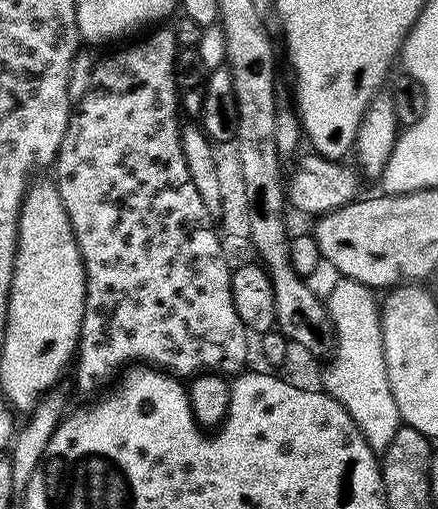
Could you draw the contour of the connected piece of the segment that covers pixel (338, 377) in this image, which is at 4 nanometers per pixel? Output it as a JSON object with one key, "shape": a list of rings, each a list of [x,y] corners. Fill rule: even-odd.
{"shape":[[[341,279],[332,287],[332,293],[325,298],[324,304],[334,326],[334,346],[332,356],[321,370],[321,388],[345,407],[348,415],[360,427],[360,435],[375,449],[381,451],[392,443],[392,435],[396,435],[400,420],[396,400],[388,383],[387,368],[384,361],[384,339],[381,333],[380,301],[375,290],[364,283]]]}

